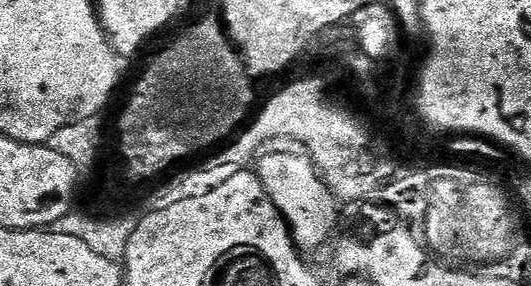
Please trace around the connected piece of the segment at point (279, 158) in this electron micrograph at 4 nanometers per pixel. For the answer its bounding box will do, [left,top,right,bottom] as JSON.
[257,151,340,250]

